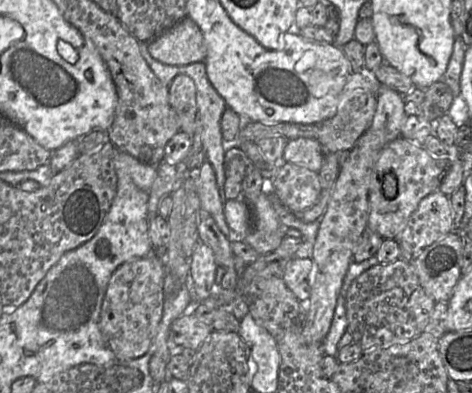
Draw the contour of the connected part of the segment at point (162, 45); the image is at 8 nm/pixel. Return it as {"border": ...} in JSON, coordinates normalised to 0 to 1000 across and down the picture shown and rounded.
{"border":[[[398,43],[316,104],[311,117],[326,150],[354,165],[432,158],[439,140],[430,84]]]}

